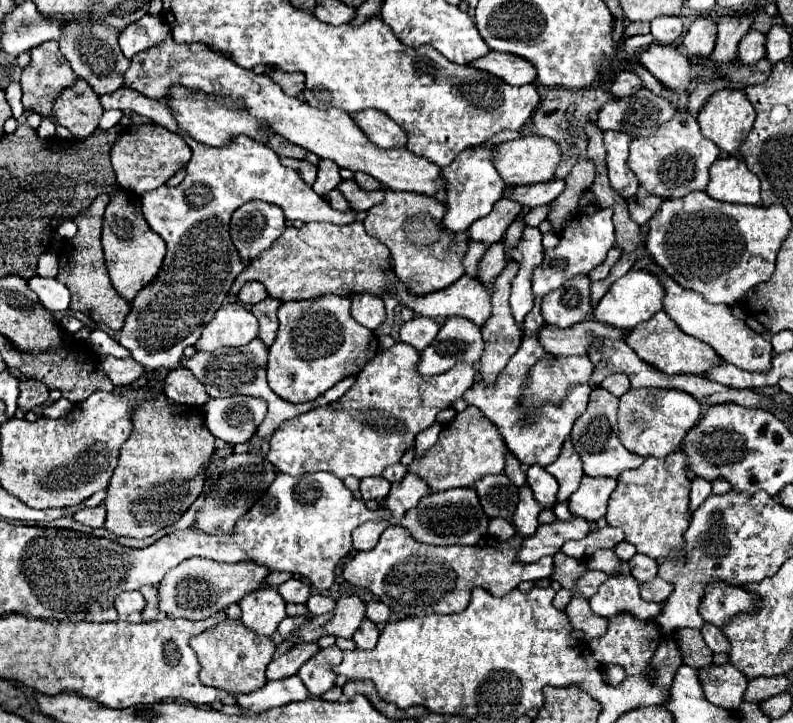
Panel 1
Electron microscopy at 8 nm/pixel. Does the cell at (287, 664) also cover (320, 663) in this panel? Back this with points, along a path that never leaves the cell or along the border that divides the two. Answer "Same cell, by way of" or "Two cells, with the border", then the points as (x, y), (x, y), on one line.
Two cells, with the border (297, 674), (300, 667), (314, 657), (321, 649)

